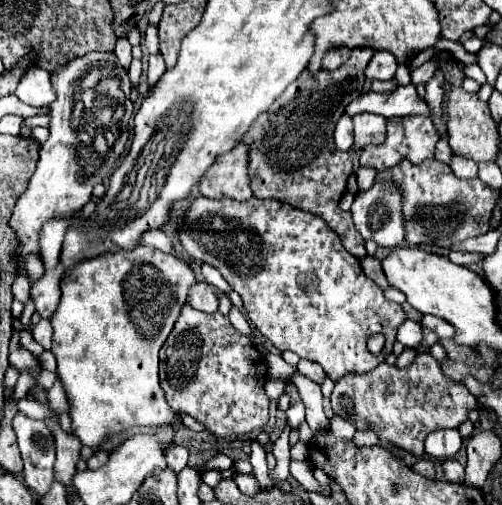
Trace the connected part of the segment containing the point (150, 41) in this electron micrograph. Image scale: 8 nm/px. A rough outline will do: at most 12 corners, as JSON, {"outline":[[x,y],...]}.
{"outline":[[157,28],[145,30],[145,46],[149,54],[159,54]]}

